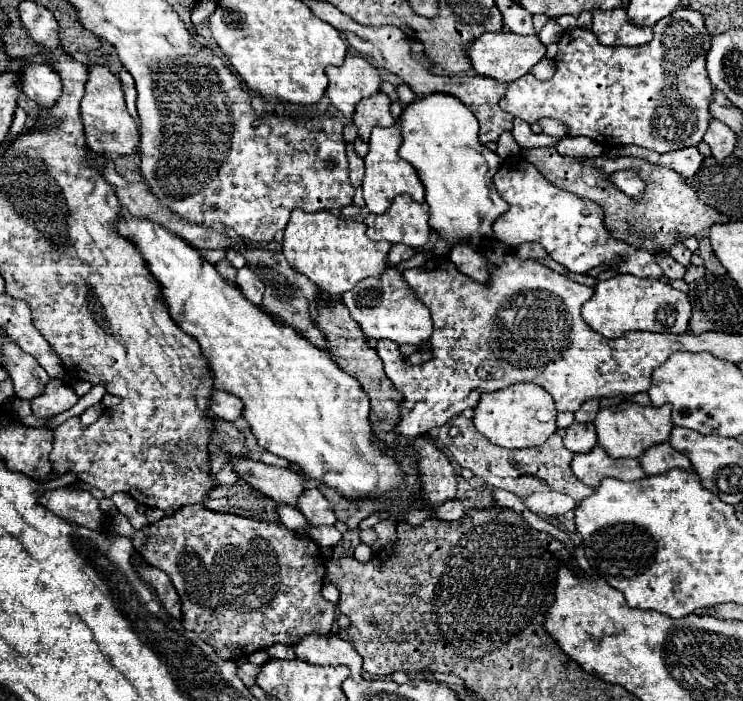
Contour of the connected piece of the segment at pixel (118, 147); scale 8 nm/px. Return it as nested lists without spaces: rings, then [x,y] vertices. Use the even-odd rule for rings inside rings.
[[[92,65],[90,67],[90,77],[86,83],[86,95],[82,97],[80,103],[80,115],[84,123],[84,133],[86,133],[86,145],[98,153],[98,155],[120,155],[128,157],[132,153],[138,153],[138,125],[126,111],[124,103],[124,93],[120,89],[120,81],[116,75],[108,71],[108,67],[102,65]]]

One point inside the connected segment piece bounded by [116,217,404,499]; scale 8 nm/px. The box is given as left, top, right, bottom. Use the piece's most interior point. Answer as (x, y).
(301, 406)

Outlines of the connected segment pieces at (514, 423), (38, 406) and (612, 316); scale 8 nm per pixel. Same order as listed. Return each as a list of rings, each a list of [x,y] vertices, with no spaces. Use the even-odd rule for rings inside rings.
[[[516,383],[496,393],[484,393],[472,417],[476,429],[494,445],[506,449],[524,449],[542,445],[552,433],[556,433],[556,407],[552,395],[540,385]]]
[[[52,379],[44,391],[32,399],[32,411],[36,417],[52,417],[58,413],[68,411],[72,405],[76,405],[78,397],[74,397],[74,389],[62,383],[60,379]]]
[[[616,275],[600,281],[594,295],[582,307],[582,317],[594,331],[608,339],[616,339],[626,331],[656,331],[656,333],[686,333],[690,321],[690,301],[686,293],[672,289],[664,281],[640,279],[634,275]]]

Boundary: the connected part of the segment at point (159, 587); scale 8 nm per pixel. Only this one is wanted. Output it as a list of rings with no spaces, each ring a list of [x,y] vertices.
[[[144,565],[144,567],[134,567],[134,569],[146,579],[146,583],[150,583],[150,585],[156,589],[156,593],[158,593],[164,609],[168,609],[168,613],[170,613],[172,617],[176,617],[178,621],[182,621],[180,599],[176,597],[176,589],[174,589],[170,577],[168,577],[164,571],[154,569],[154,567],[148,567],[148,565]]]

